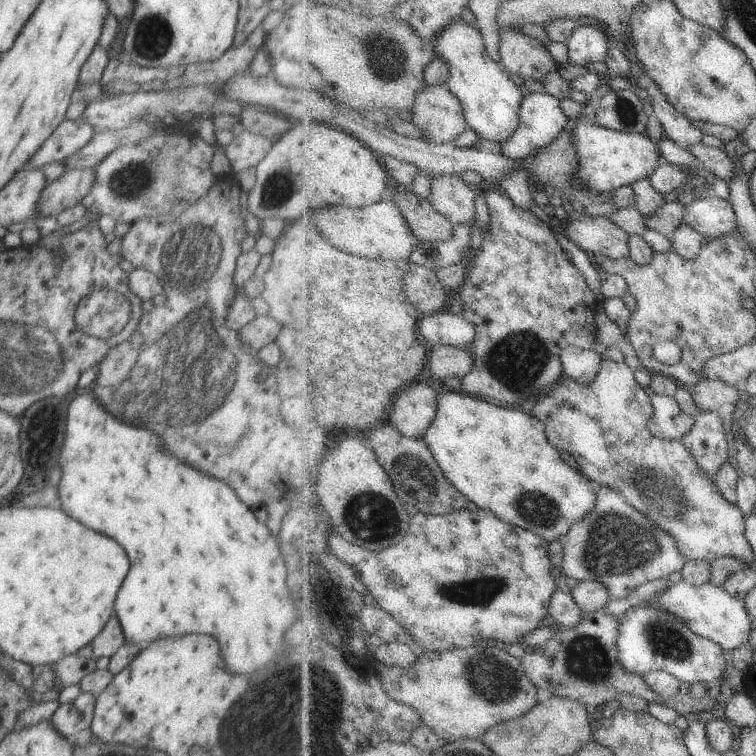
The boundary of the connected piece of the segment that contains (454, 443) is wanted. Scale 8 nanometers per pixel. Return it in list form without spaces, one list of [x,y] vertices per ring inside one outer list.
[[[447,386],[438,392],[438,416],[424,440],[430,445],[447,477],[482,510],[488,508],[504,522],[530,529],[552,544],[555,540],[567,539],[572,527],[596,508],[599,496],[584,478],[586,474],[568,466],[560,451],[551,443],[546,424],[532,414],[529,407],[498,406],[482,397],[463,393],[463,390],[450,390]]]

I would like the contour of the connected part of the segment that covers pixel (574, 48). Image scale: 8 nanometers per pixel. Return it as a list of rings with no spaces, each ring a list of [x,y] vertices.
[[[600,25],[578,27],[568,45],[570,63],[586,66],[588,62],[606,62],[611,51],[611,37]]]

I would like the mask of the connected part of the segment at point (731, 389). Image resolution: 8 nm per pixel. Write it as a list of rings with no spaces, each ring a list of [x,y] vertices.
[[[702,380],[695,388],[693,388],[696,402],[698,403],[700,412],[712,411],[723,418],[728,434],[735,434],[733,424],[736,409],[738,408],[738,400],[740,400],[740,390],[742,386],[731,386],[722,381]]]

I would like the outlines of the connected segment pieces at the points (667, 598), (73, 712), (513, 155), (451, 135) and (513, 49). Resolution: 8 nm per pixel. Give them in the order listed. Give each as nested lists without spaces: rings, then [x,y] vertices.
[[[678,577],[669,589],[643,602],[677,616],[688,623],[696,634],[719,642],[726,651],[742,646],[750,638],[752,620],[747,613],[745,600],[734,598],[726,589],[712,582],[696,586]]]
[[[81,692],[75,700],[67,704],[60,704],[50,719],[56,732],[68,740],[74,741],[82,730],[91,728],[93,712],[95,711],[95,700],[96,697],[93,694]]]
[[[546,93],[531,94],[524,102],[521,114],[522,120],[515,135],[512,135],[507,142],[502,144],[502,152],[509,159],[524,163],[531,157],[538,155],[544,149],[547,149],[561,135],[561,132],[571,121],[564,110],[562,110],[562,100],[556,96]]]
[[[449,85],[428,86],[417,98],[412,108],[412,122],[424,133],[428,143],[452,143],[468,130],[467,116],[461,100],[452,92]]]
[[[522,25],[501,30],[500,56],[502,65],[512,73],[524,78],[535,78],[542,84],[552,72],[558,72],[561,65],[550,52],[544,40],[532,38],[522,32]]]

